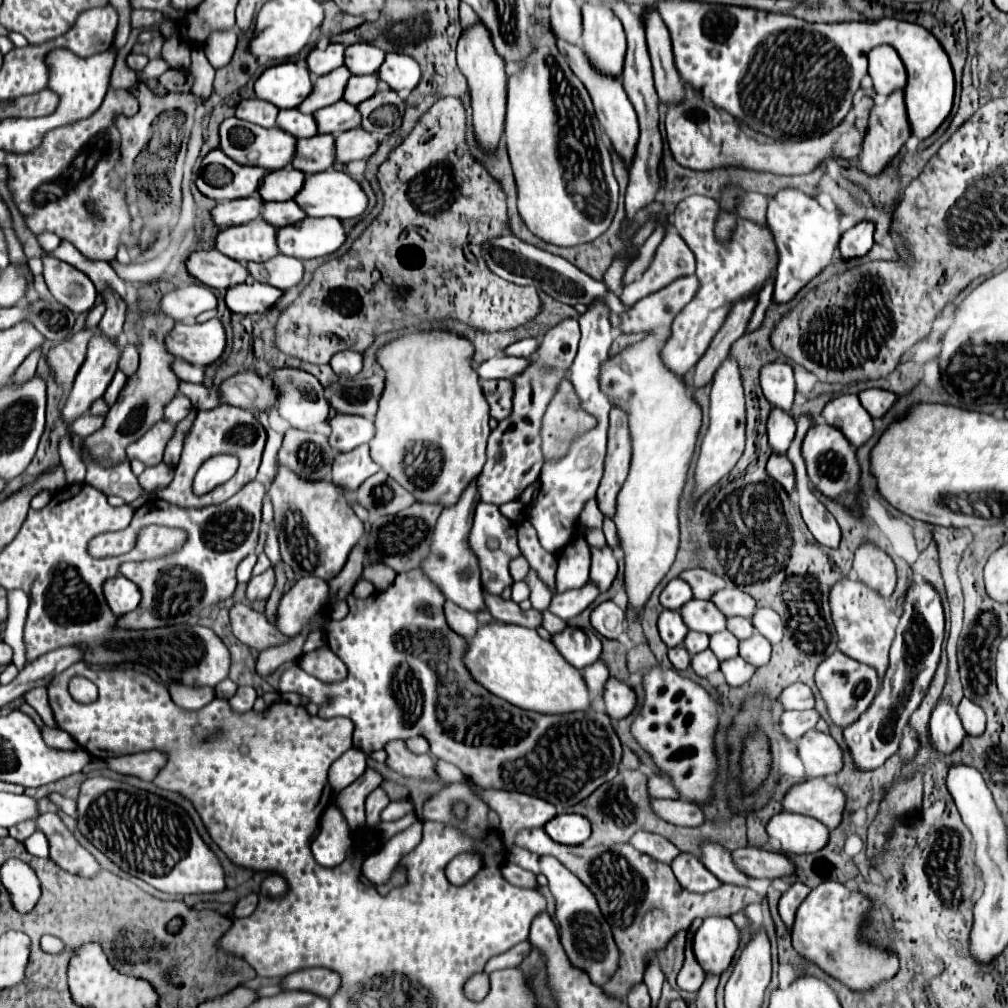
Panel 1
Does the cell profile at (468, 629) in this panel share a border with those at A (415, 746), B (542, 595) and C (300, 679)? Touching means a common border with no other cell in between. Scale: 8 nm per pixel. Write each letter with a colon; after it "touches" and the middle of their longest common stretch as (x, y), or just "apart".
A: apart
B: apart
C: touches (447, 623)

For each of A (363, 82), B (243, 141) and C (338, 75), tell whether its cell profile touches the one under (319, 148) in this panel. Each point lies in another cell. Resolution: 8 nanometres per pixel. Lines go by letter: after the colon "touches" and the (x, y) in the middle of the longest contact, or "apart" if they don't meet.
A: apart
B: touches (295, 152)
C: apart

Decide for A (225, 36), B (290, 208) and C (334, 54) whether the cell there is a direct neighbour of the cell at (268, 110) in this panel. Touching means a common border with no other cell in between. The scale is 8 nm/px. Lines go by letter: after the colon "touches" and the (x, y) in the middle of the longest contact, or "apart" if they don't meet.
A: apart
B: apart
C: apart

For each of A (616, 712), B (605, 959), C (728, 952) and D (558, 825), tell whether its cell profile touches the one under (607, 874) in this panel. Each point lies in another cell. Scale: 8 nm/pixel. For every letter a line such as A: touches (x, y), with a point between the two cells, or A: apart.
A: apart
B: touches (598, 907)
C: touches (717, 915)
D: touches (558, 842)

